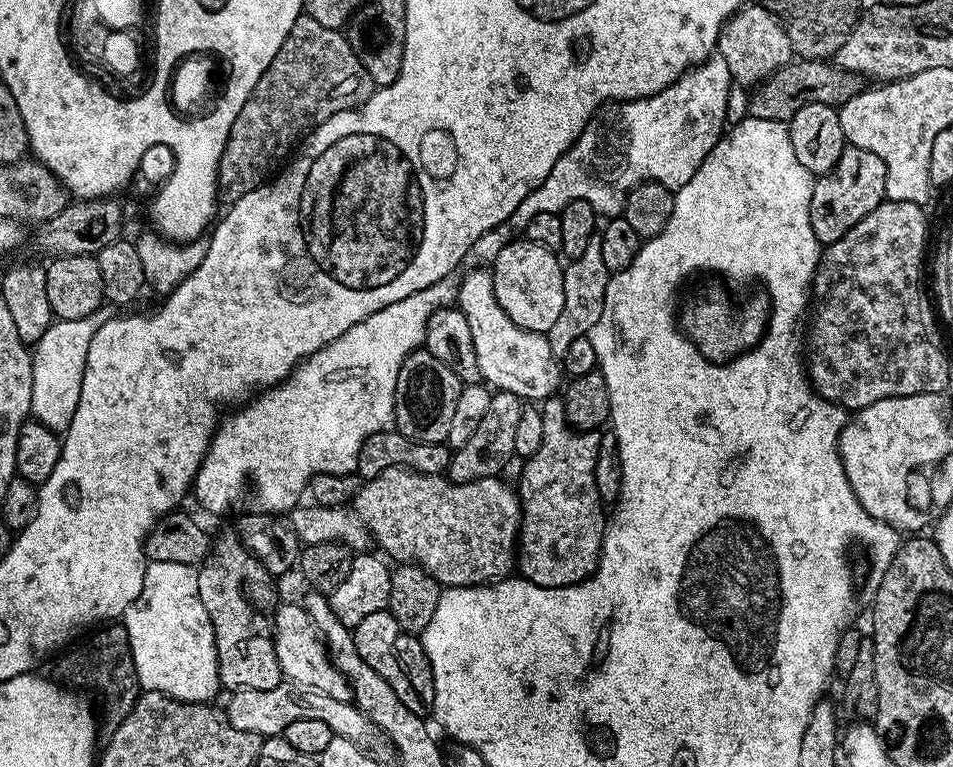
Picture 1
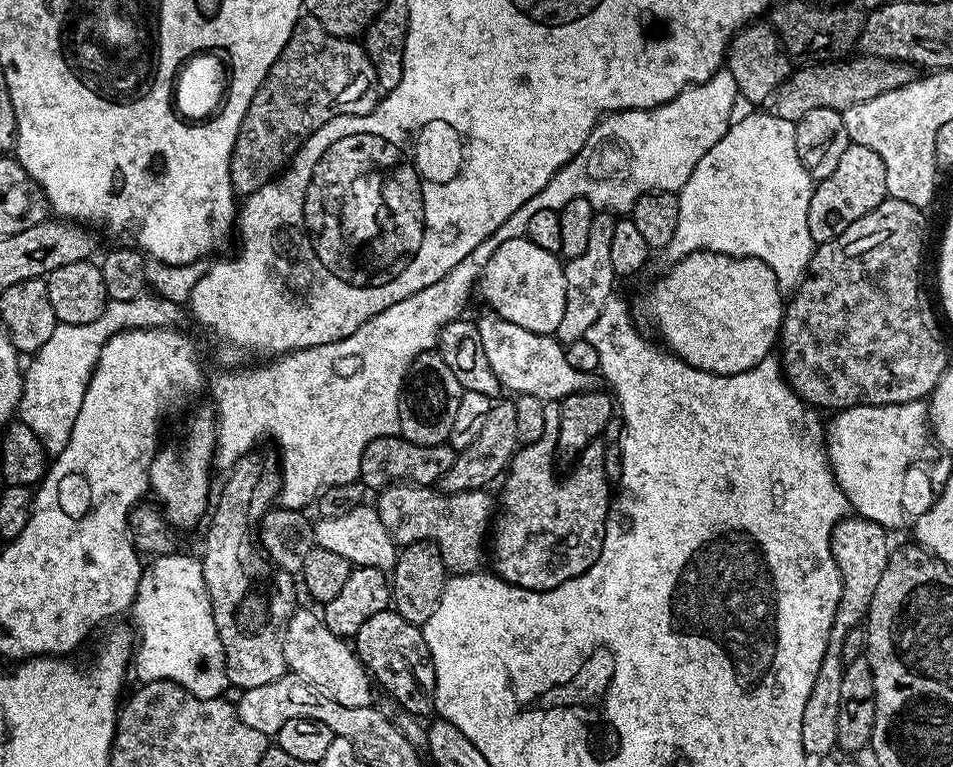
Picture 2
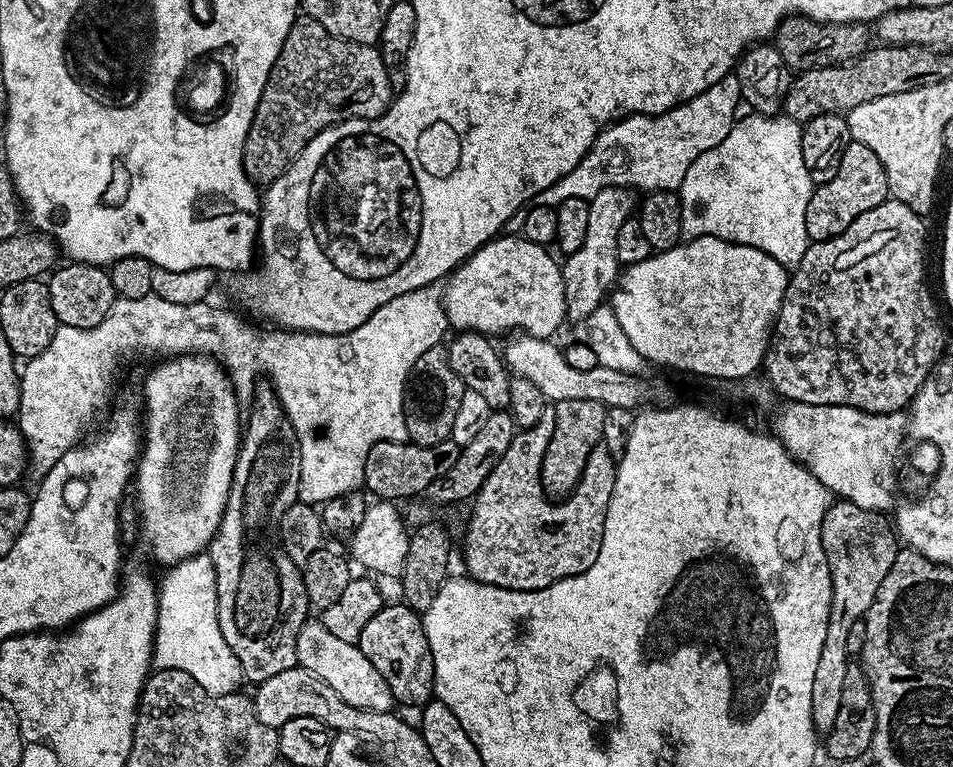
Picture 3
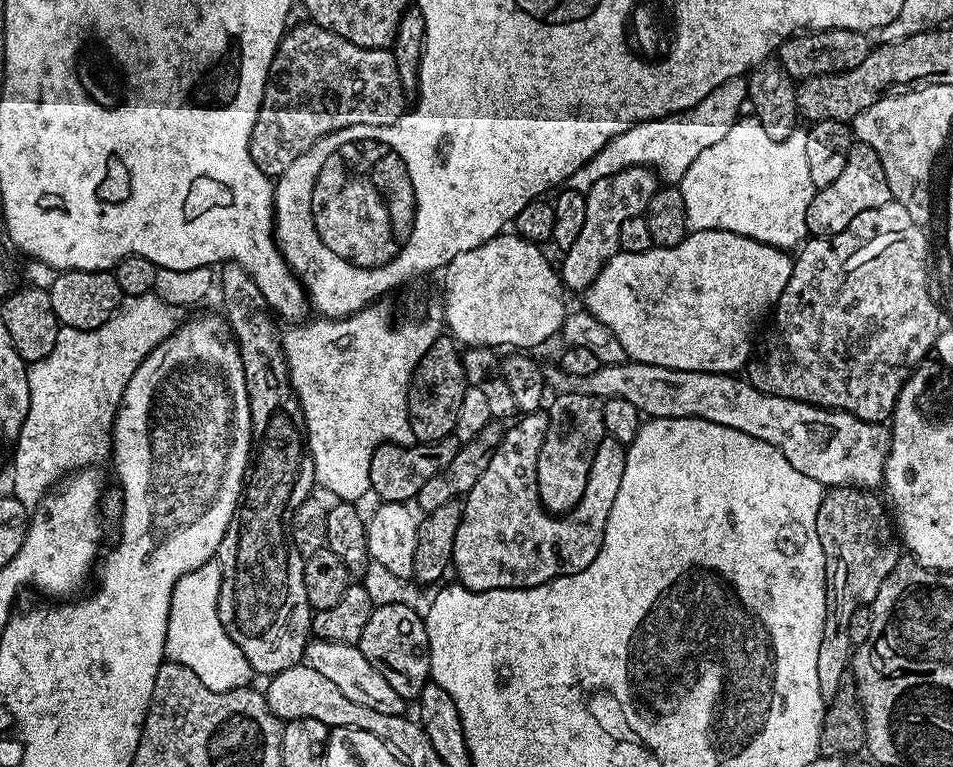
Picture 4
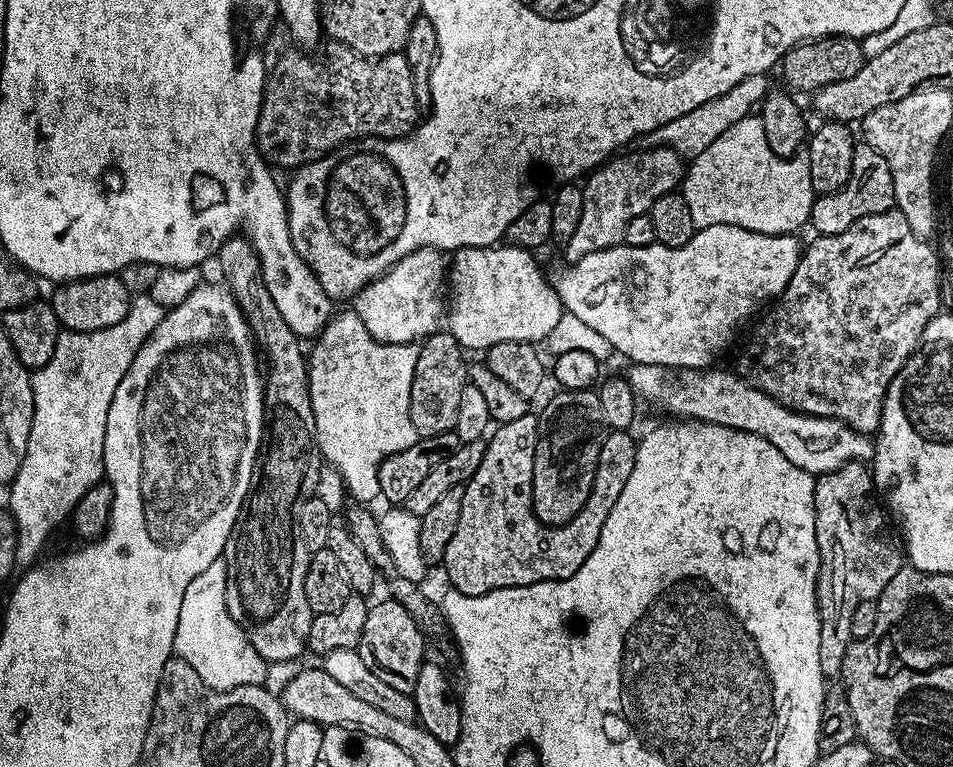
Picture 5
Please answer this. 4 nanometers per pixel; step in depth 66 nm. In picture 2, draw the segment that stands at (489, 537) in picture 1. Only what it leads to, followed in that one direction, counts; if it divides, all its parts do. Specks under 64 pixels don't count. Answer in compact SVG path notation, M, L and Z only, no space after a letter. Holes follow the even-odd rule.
M401 482L391 485L379 493L380 501L374 507L381 516L382 524L397 545L413 544L419 540L431 542L440 551L440 557L449 573L475 572L486 560L486 537L494 520L494 496L491 491L445 492L432 486Z

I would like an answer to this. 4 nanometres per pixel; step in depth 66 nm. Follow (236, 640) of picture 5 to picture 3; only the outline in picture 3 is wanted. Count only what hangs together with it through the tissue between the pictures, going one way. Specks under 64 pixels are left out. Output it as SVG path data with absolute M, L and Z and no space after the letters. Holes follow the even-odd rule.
M207 551L199 552L188 560L180 560L171 565L168 572L158 584L156 598L156 641L152 643L152 662L157 669L186 670L194 682L198 682L210 694L221 696L237 691L245 683L244 672L240 669L238 658L230 646L226 646L226 638L222 638L222 630L218 626L216 613L216 575L214 562Z

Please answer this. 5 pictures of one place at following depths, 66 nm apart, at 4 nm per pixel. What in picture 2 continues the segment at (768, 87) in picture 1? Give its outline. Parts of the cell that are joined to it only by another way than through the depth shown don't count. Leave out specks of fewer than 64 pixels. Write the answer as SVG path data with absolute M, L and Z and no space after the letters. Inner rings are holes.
M856 54L831 62L808 62L797 67L786 82L778 86L770 101L770 111L773 116L793 122L810 110L829 108L844 113L850 106L858 106L858 102L870 102L870 98L878 98L878 94L886 94L886 90L906 86L917 76L917 69L905 60L887 60L881 56Z

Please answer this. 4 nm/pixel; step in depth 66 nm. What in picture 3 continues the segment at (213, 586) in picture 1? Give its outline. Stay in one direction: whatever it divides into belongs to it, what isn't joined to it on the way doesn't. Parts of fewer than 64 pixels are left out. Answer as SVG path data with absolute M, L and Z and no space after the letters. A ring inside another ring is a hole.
M271 386L264 388L257 387L251 393L252 409L247 409L246 423L242 428L240 437L240 452L236 455L236 465L234 466L234 474L232 475L232 485L228 491L226 498L226 506L224 513L220 519L218 530L214 534L210 545L210 555L214 562L214 574L216 575L216 613L218 614L218 626L222 630L222 638L226 638L226 646L230 646L230 650L234 650L234 654L240 663L240 669L244 672L245 681L251 682L253 685L259 686L266 678L274 678L274 674L282 674L282 670L290 670L297 667L296 663L296 639L298 638L298 630L306 623L310 616L310 605L308 603L308 595L306 594L306 586L304 585L304 577L301 569L296 564L287 559L279 547L259 548L260 531L268 524L268 519L279 517L280 514L298 500L300 494L300 457L296 446L296 435L292 430L292 424L284 415L284 408L280 405L280 399L276 397L276 391Z

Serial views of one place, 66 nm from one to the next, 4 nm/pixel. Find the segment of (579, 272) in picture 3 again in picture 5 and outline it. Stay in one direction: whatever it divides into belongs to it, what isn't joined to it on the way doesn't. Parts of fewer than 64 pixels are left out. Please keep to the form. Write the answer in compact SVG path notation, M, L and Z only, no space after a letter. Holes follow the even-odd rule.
M667 146L655 147L649 152L625 151L620 154L625 156L617 155L609 159L583 181L582 218L570 242L563 245L562 252L568 259L565 261L575 262L583 256L594 254L594 250L606 250L621 243L630 218L651 213L652 204L659 196L681 187L686 164L680 153Z

